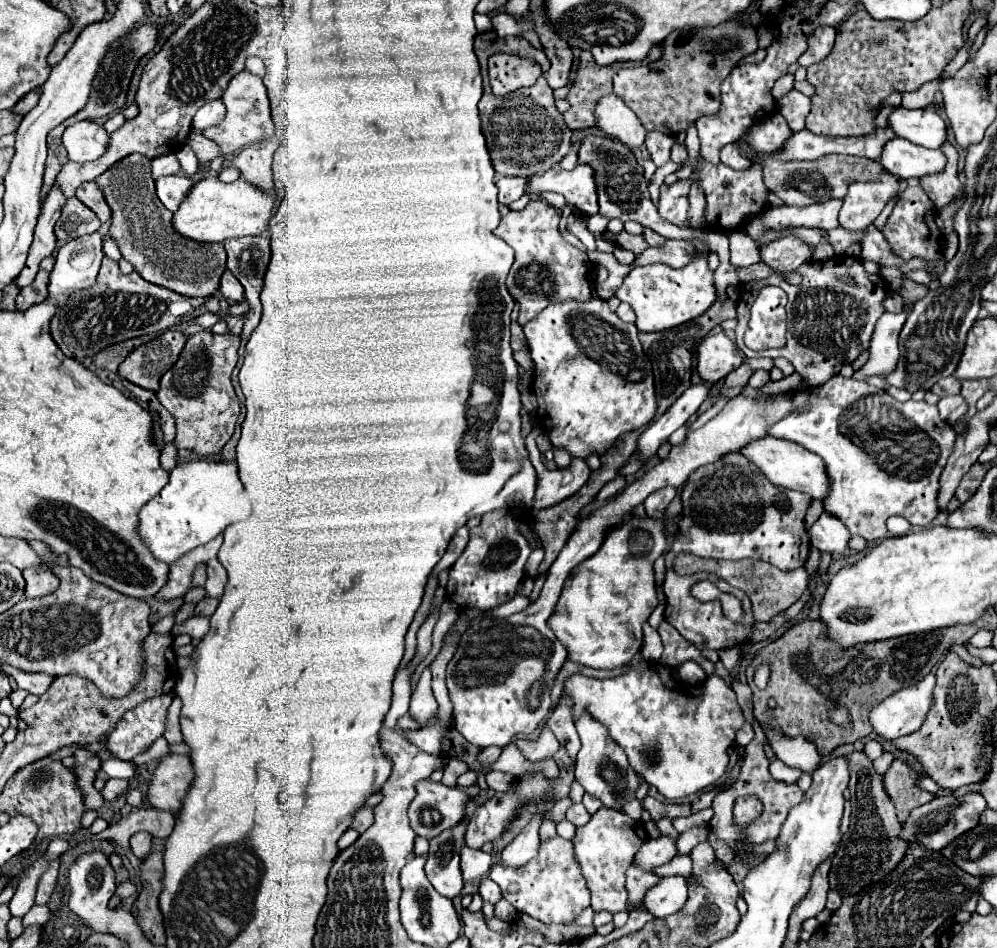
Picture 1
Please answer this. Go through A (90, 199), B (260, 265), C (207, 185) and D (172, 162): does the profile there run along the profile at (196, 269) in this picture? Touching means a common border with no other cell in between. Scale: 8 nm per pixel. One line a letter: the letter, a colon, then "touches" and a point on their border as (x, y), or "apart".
A: touches (104, 198)
B: touches (226, 255)
C: touches (188, 237)
D: touches (151, 169)

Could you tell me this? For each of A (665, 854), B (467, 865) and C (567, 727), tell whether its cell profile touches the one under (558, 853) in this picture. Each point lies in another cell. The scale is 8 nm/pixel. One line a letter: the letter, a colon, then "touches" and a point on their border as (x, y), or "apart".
A: apart
B: touches (491, 867)
C: apart

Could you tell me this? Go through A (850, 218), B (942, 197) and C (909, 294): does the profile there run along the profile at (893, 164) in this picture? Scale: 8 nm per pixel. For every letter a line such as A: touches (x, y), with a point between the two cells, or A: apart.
A: touches (892, 174)
B: touches (942, 169)
C: apart

